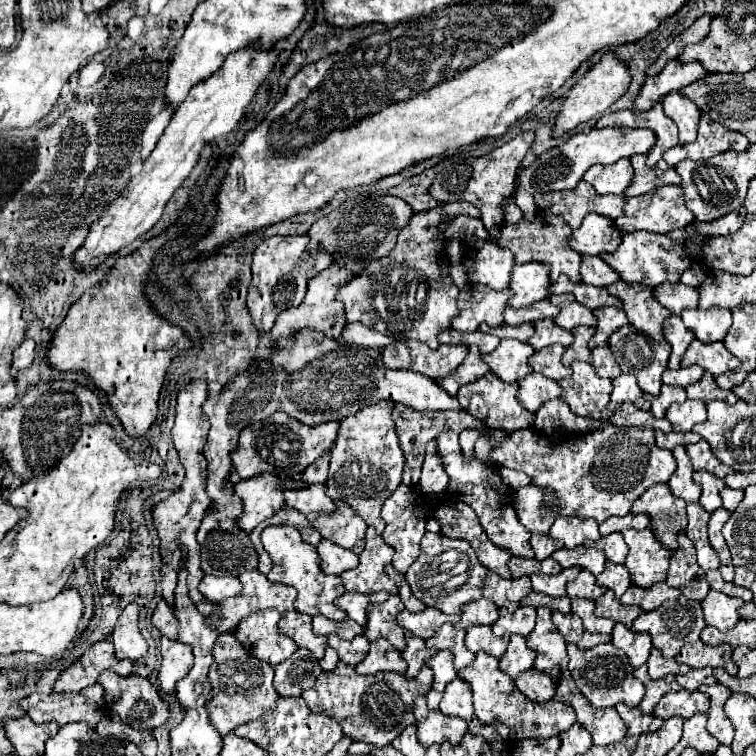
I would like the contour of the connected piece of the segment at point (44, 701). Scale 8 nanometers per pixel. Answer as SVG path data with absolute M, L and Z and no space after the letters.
M101 684L83 688L77 694L31 694L19 700L19 706L31 716L33 722L45 724L55 720L57 724L85 720L91 728L105 714L105 690Z

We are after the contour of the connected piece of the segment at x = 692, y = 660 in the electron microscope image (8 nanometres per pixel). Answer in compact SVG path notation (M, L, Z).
M698 640L692 644L686 644L676 657L677 662L685 663L691 668L703 668L703 666L719 666L723 668L725 664L725 654L731 654L733 648L731 646L705 646Z

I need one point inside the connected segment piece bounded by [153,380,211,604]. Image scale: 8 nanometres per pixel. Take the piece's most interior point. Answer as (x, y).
(177, 519)

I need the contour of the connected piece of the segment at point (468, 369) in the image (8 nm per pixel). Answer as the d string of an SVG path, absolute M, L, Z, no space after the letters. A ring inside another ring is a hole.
M469 346L469 354L467 354L465 362L463 362L453 374L449 374L449 378L437 380L437 384L439 384L441 388L445 388L451 396L455 396L461 386L483 378L487 372L491 372L491 368L485 366L479 348L477 348L477 346Z

